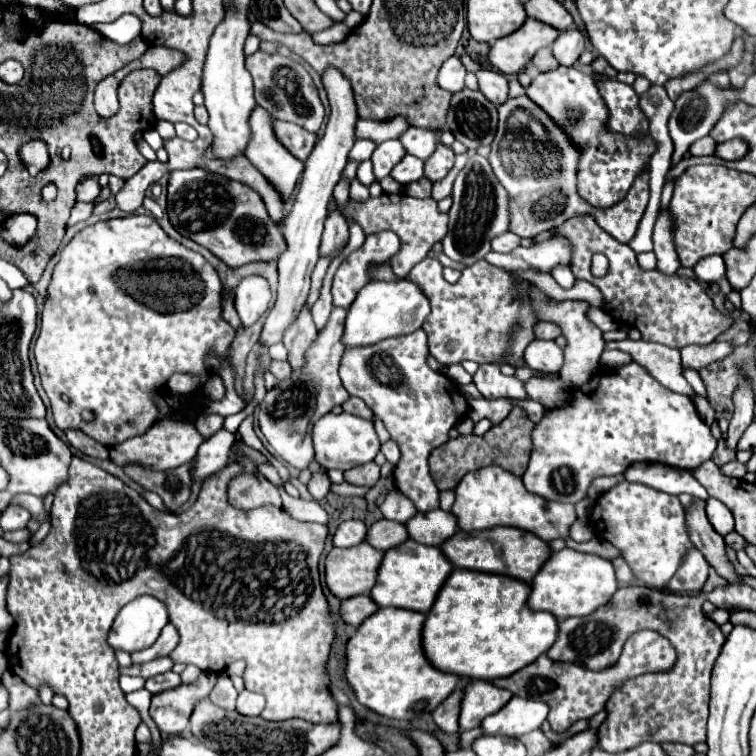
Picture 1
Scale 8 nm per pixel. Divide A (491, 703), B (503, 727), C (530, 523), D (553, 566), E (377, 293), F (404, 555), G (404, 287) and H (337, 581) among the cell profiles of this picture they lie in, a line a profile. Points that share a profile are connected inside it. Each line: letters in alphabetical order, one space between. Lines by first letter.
A
B
C
D
E G
F
H

